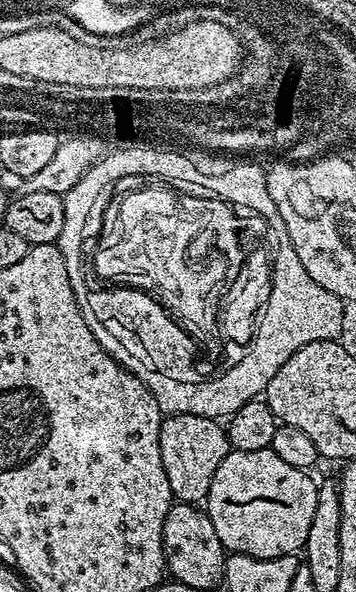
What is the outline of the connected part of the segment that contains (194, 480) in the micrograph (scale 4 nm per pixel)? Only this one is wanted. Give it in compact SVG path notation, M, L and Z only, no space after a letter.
M169 414L160 424L162 468L166 468L166 480L170 480L170 492L176 502L200 504L210 492L210 480L218 472L218 464L228 454L228 431L215 418Z

